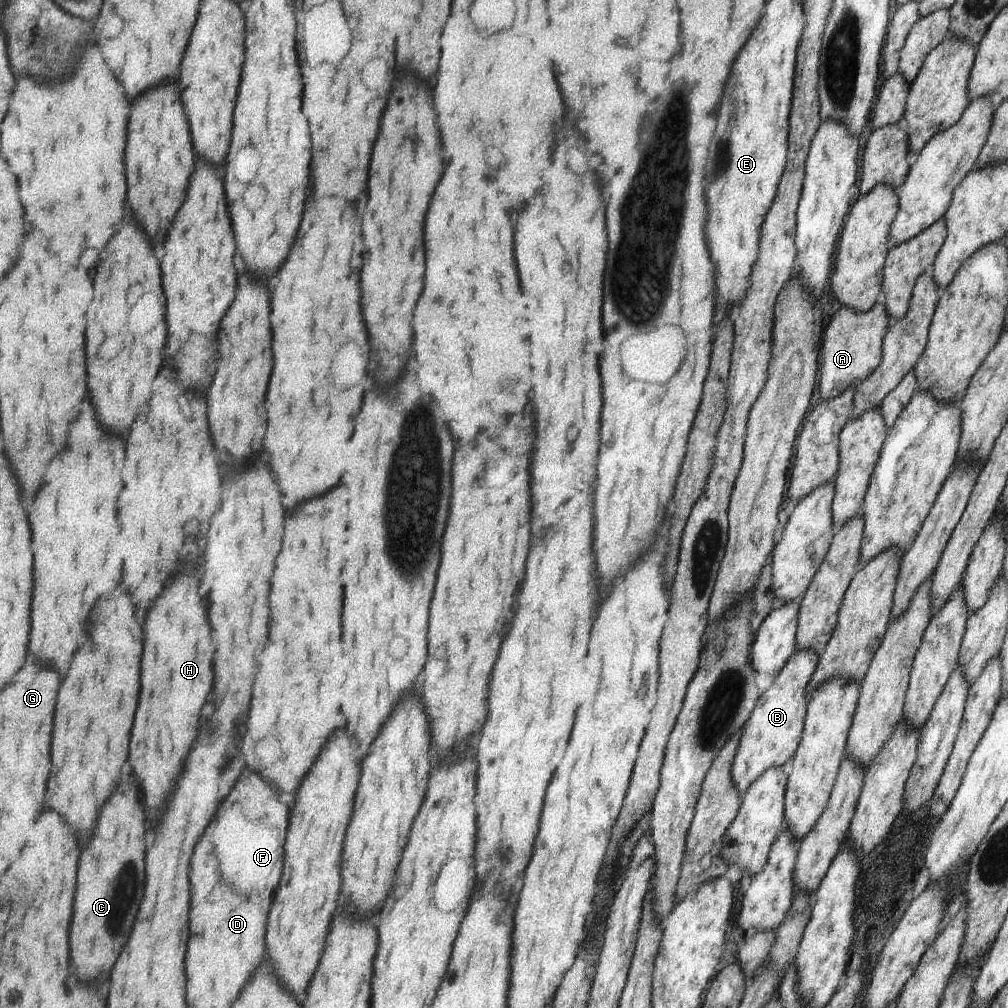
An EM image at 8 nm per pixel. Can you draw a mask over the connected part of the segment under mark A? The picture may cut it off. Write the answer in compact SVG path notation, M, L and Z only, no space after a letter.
M880 299L867 312L853 312L850 308L839 307L822 332L819 351L819 378L817 392L823 401L833 400L847 386L865 380L877 366L881 358L881 342L891 318L883 308Z

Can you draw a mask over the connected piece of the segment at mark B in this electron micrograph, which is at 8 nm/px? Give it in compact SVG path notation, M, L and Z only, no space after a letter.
M794 651L783 668L774 676L772 684L758 696L745 726L739 734L738 750L731 763L731 780L742 795L750 784L757 780L768 768L788 765L802 735L802 728L808 698L805 686L814 673L818 661L816 652Z

